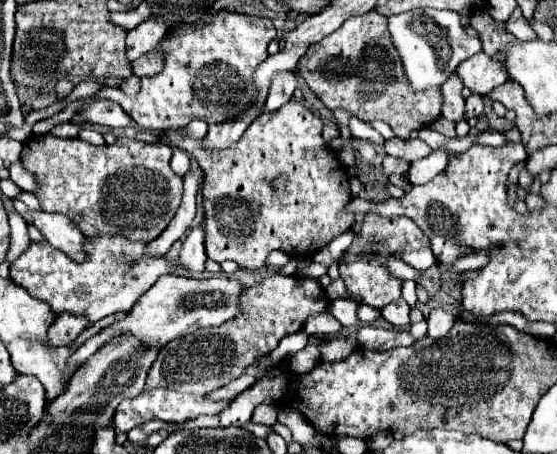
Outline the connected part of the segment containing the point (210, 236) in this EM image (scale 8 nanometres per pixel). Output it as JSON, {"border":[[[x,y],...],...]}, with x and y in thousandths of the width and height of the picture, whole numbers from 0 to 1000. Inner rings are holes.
{"border":[[[515,225],[494,247],[472,247],[461,264],[440,286],[433,308],[397,339],[375,339],[361,330],[361,308],[332,304],[318,286],[296,286],[293,300],[303,313],[314,313],[332,335],[346,339],[368,383],[361,427],[368,454],[368,555],[375,573],[404,577],[422,573],[433,590],[461,595],[476,586],[483,555],[508,551],[519,564],[551,564],[573,555],[601,520],[623,511],[634,498],[634,471],[619,471],[616,458],[630,441],[627,392],[619,366],[612,366],[587,330],[583,308],[576,304],[580,269],[540,225]],[[508,388],[512,410],[494,414],[490,396]]]}

